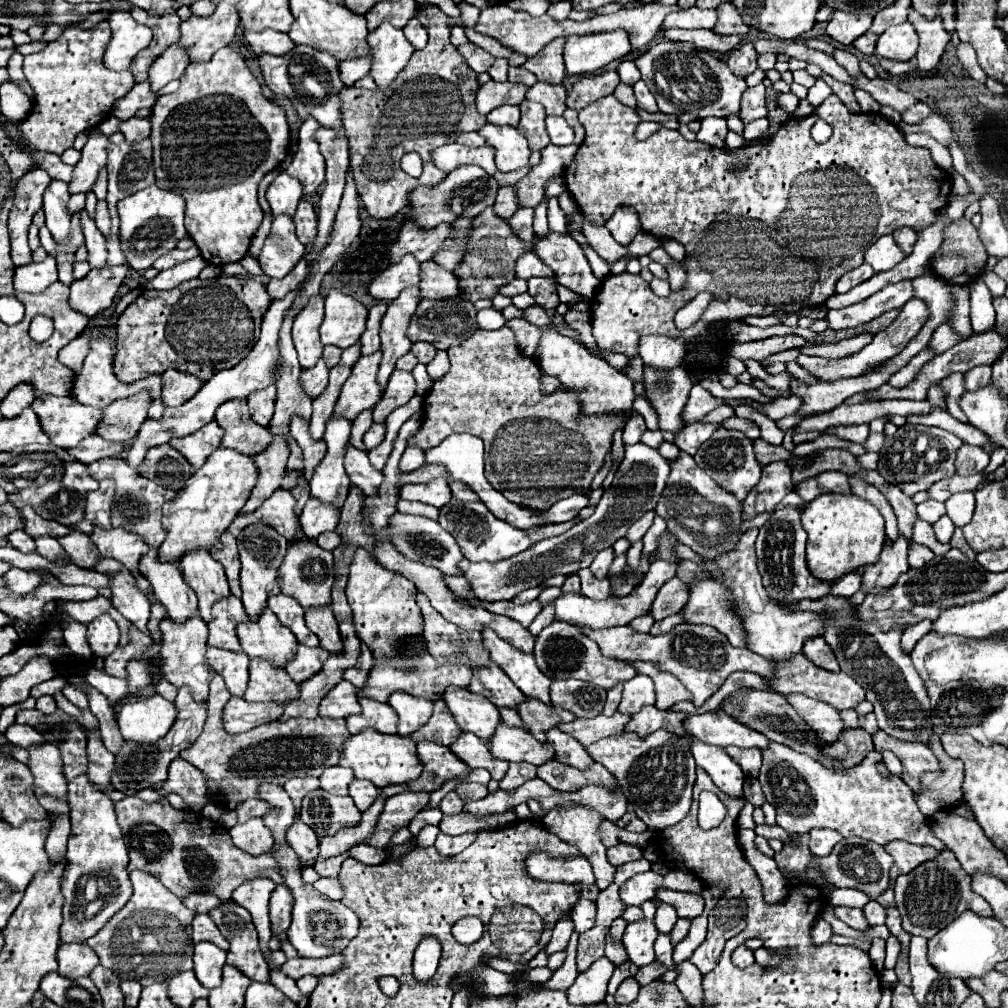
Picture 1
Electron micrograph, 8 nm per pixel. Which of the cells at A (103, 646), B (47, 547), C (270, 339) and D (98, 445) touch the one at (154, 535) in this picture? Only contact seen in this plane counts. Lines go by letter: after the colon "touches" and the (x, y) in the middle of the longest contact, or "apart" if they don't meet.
A: apart
B: apart
C: touches (127, 464)
D: touches (103, 458)

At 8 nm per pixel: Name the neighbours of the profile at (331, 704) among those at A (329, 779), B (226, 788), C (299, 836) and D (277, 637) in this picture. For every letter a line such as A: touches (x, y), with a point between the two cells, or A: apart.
A: apart
B: touches (330, 717)
C: apart
D: apart

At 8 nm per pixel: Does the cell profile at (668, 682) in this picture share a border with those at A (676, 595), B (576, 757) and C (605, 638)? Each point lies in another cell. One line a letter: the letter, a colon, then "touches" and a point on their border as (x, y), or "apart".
A: apart
B: apart
C: touches (680, 680)

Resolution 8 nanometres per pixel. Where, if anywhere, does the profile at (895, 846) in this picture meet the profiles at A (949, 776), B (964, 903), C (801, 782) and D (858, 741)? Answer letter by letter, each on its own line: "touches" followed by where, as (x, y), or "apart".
A: apart
B: touches (916, 867)
C: touches (913, 843)
D: apart

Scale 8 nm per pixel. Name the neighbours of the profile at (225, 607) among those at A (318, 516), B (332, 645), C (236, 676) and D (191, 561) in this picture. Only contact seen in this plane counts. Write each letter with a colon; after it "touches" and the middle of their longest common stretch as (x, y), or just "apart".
A: apart
B: apart
C: touches (223, 648)
D: touches (213, 604)

